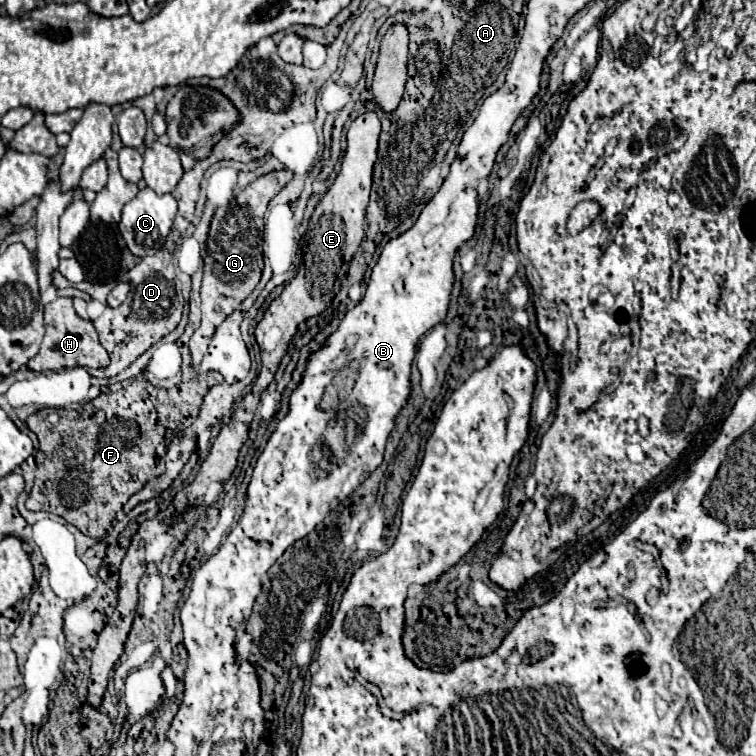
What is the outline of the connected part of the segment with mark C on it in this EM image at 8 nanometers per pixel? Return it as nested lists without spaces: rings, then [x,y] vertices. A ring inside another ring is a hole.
[[[151,188],[139,190],[139,194],[123,206],[123,214],[121,214],[121,222],[119,222],[119,232],[121,232],[127,248],[135,256],[155,254],[163,246],[163,242],[171,230],[175,212],[177,212],[177,202],[171,194],[157,196]]]

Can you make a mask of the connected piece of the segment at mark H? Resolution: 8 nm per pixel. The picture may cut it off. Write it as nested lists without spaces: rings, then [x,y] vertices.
[[[57,298],[55,302],[45,306],[45,338],[41,350],[35,358],[29,360],[29,368],[33,372],[47,372],[59,370],[65,366],[91,366],[101,368],[109,364],[109,356],[101,346],[97,332],[89,320],[81,320],[73,310],[71,298]]]

